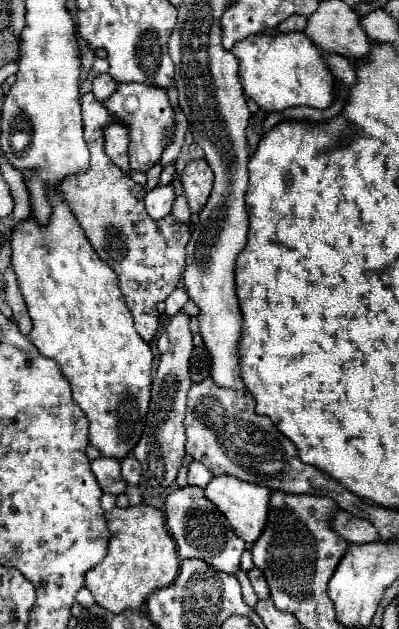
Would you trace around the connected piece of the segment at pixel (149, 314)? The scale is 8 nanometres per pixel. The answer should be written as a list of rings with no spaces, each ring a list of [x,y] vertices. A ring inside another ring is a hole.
[[[93,93],[81,97],[85,141],[91,153],[89,169],[77,177],[67,177],[59,187],[65,203],[79,221],[85,237],[93,245],[95,253],[117,273],[119,287],[125,303],[135,319],[135,329],[145,343],[151,343],[159,327],[157,303],[167,299],[177,287],[185,269],[185,245],[191,237],[189,225],[181,223],[173,215],[165,219],[151,219],[145,211],[145,187],[131,181],[109,157],[105,157],[103,129],[111,121],[103,103]]]

